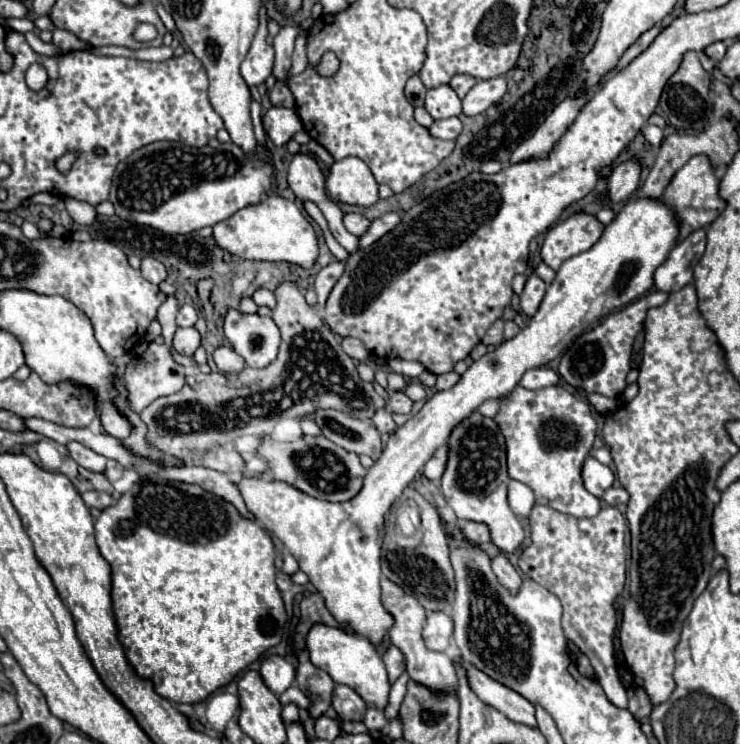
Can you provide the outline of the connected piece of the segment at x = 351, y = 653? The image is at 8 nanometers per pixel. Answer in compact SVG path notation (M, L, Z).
M315 624L307 636L307 648L309 648L311 662L317 668L325 670L337 684L345 684L353 688L367 702L367 706L385 710L389 702L391 684L389 684L387 670L385 670L385 664L377 648L367 638L347 634L341 628L329 628L323 624Z

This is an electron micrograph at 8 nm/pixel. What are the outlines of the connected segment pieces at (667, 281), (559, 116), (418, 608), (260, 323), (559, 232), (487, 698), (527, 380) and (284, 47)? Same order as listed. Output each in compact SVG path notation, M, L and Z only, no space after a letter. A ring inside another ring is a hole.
M699 228L681 240L669 254L669 258L655 272L655 288L663 292L681 290L693 282L693 266L703 256L707 244L707 230Z
M589 94L565 98L549 114L549 118L543 122L541 128L537 128L537 132L529 140L525 140L521 146L517 146L517 150L513 150L511 164L527 162L529 158L547 158L553 146L557 144L557 140L565 134L565 130L573 124L581 108L587 104L587 100L589 100Z
M385 576L381 578L381 604L393 616L395 624L389 628L387 634L389 634L391 644L395 644L403 652L411 680L433 692L455 694L457 692L457 672L455 672L451 658L443 652L433 652L423 644L423 638L421 638L421 630L423 630L423 622L425 622L423 606L413 596L405 594L397 584L389 582Z
M229 310L225 316L223 332L233 350L245 358L247 366L265 368L277 356L281 338L279 328L271 316Z
M573 214L547 232L541 246L541 258L549 268L559 270L567 258L589 250L599 240L601 232L603 226L591 214Z
M463 662L463 666L465 666L465 676L467 676L467 682L469 682L469 688L485 704L497 708L499 712L503 712L513 722L523 722L527 726L537 726L535 706L527 698L523 698L515 690L503 686L501 682L489 678L485 672L477 670L473 664Z
M533 368L529 372L523 374L521 378L521 386L529 388L529 390L537 390L537 388L545 388L545 386L553 386L559 382L557 372L549 370L549 368Z
M281 26L281 32L275 36L275 42L273 42L273 48L275 48L273 76L277 80L287 80L289 66L291 66L291 54L293 54L293 42L299 34L303 34L303 30L299 26Z

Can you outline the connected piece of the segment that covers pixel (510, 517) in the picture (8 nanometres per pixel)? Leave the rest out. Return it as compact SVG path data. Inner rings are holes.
M473 412L449 436L449 462L441 480L441 490L459 520L473 520L489 526L491 542L503 554L517 552L525 540L525 530L507 504L507 484L505 438L491 418Z

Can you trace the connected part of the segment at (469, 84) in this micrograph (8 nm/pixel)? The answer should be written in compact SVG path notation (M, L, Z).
M459 74L459 76L453 76L451 78L451 82L449 82L449 86L457 92L457 96L459 98L465 98L465 94L475 86L475 78L473 76L465 76L465 74Z

